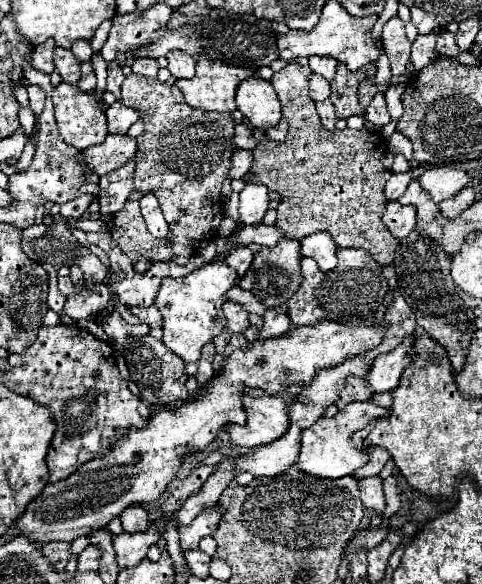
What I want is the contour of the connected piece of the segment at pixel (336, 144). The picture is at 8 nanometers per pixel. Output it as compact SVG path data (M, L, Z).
M292 63L284 67L282 71L274 73L272 77L272 87L282 103L282 115L288 119L290 129L288 129L288 139L284 143L268 141L262 139L254 147L254 165L252 173L244 177L246 183L264 183L268 189L276 189L282 195L282 203L278 207L278 229L292 239L302 239L308 237L316 231L328 233L338 247L362 247L372 253L374 261L378 261L382 267L390 265L394 261L394 251L398 247L398 239L386 233L386 225L382 223L382 215L386 209L388 199L384 197L384 185L390 179L390 171L384 169L382 157L386 155L386 139L378 131L368 131L368 129L334 129L326 131L320 125L320 117L316 113L314 101L308 97L308 87L306 79L310 77L310 67Z

